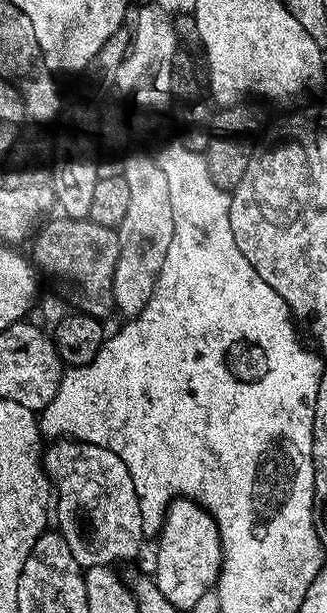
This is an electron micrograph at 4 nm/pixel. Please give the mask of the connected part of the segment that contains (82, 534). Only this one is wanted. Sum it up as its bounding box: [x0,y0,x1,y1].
[41,436,145,568]

